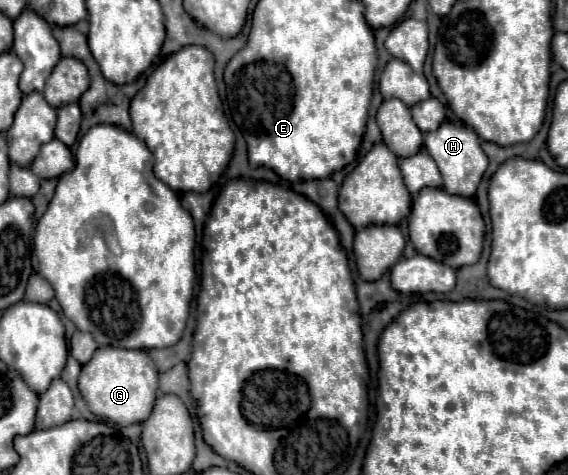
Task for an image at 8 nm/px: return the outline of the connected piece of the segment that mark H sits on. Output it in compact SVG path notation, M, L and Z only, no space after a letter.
M444 121L434 133L424 135L424 149L436 161L436 165L442 173L442 179L444 179L444 189L448 193L468 197L468 199L474 197L476 187L488 167L488 159L480 147L480 137L470 127Z

